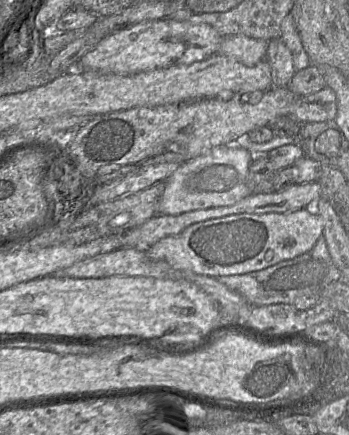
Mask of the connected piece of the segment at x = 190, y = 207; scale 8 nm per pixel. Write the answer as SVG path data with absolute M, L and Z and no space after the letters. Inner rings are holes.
M237 145L214 147L208 152L180 164L164 182L165 188L158 204L158 214L179 215L190 211L231 206L251 195L247 175L253 156Z

